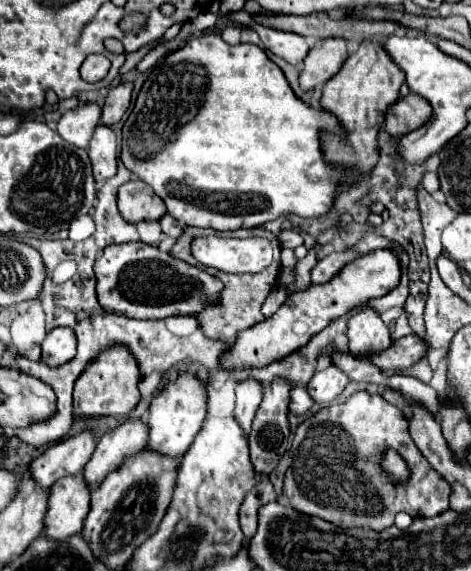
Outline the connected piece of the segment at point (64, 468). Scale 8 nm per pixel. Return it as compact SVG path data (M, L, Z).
M83 430L67 440L51 444L39 458L31 462L29 474L39 486L51 488L59 478L83 472L83 466L89 462L95 446L97 438L93 430Z

